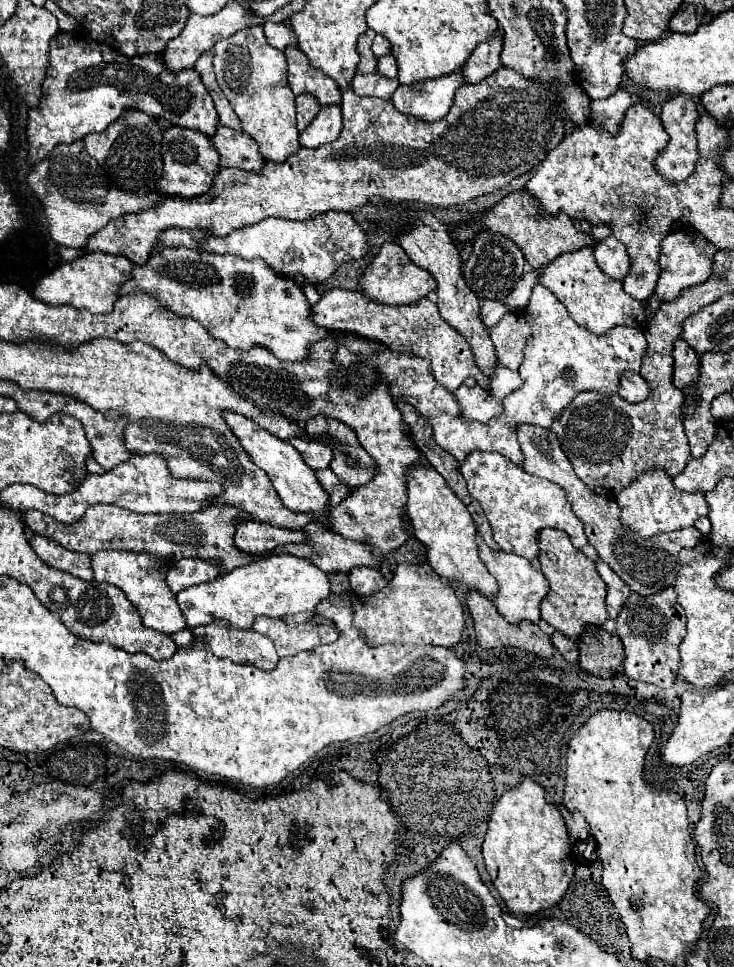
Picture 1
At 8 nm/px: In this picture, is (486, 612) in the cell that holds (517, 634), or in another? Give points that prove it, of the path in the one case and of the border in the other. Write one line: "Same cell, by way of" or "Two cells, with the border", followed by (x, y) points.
Same cell, by way of (500, 626)

